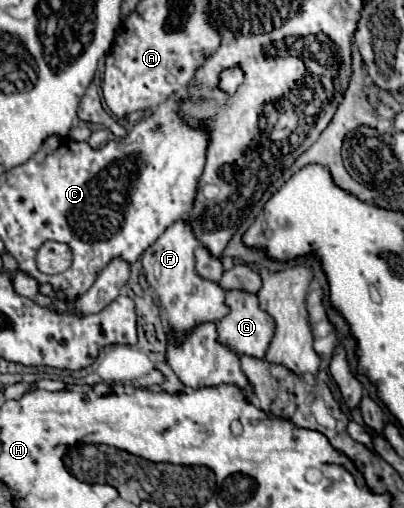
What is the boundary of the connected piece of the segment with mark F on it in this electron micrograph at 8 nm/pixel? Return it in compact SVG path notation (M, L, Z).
M174 222L168 230L142 254L142 268L150 288L156 290L156 306L162 308L162 322L168 326L176 344L182 344L188 334L204 324L218 322L228 314L228 306L224 304L224 290L208 280L202 280L194 272L194 248L198 240L194 238L190 226L186 222Z

